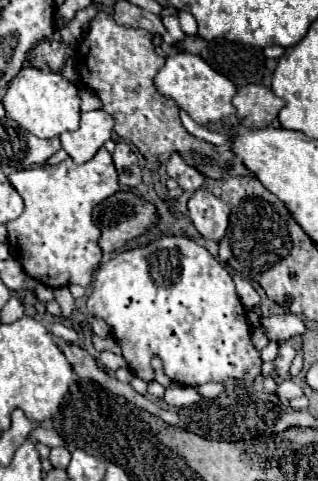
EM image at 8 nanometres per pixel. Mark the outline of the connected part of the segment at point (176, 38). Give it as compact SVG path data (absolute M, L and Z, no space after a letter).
M164 16L162 22L164 22L164 26L166 26L166 34L162 36L164 42L168 42L168 44L178 44L178 42L182 42L182 40L186 38L186 34L182 32L180 22L178 22L176 16Z

